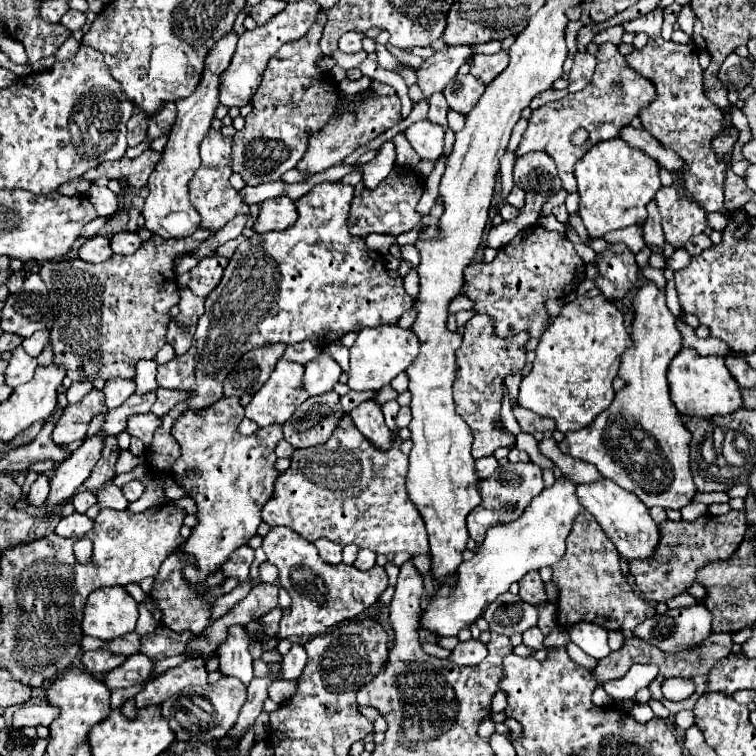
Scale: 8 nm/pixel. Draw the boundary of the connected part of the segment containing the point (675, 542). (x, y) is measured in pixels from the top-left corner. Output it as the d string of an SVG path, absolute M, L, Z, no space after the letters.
M736 511L728 515L706 515L692 523L686 521L662 521L660 525L660 543L654 555L646 559L626 559L630 575L634 577L636 587L648 601L666 603L670 597L682 593L688 585L694 583L698 569L714 561L714 543L736 543L738 549L738 535L736 535Z

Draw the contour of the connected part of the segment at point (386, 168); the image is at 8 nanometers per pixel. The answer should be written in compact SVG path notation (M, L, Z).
M392 141L384 143L378 157L372 159L370 163L360 165L362 169L362 183L366 189L376 189L380 185L380 181L384 181L388 177L388 173L394 167L394 157L396 157L396 147Z

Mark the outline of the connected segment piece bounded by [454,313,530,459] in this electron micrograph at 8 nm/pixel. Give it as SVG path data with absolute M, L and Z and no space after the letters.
M476 313L466 325L464 325L464 341L456 353L458 357L458 381L454 383L454 401L456 411L462 415L462 419L468 423L468 427L474 433L472 443L472 457L488 457L500 447L510 447L516 443L516 437L506 431L498 429L500 423L500 407L504 397L504 379L514 373L522 373L526 365L526 343L530 341L530 335L526 331L500 339L494 337L494 319Z

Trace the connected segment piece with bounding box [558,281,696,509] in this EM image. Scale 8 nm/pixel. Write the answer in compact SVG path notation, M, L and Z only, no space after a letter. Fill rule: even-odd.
M646 281L638 293L634 295L632 301L632 309L634 309L634 319L630 325L630 335L632 335L632 347L628 347L622 357L620 357L620 371L618 377L626 381L626 387L622 391L616 393L614 401L610 403L610 407L606 411L602 411L586 429L574 431L574 433L566 433L564 439L558 443L558 449L574 459L592 463L602 477L612 479L616 485L620 485L622 489L636 493L636 497L646 505L646 507L664 507L664 509L682 509L686 503L692 501L696 487L692 481L692 473L690 473L690 431L682 425L682 419L678 415L678 409L674 407L670 393L668 393L668 381L666 381L666 369L670 365L670 361L676 357L676 353L682 349L682 335L676 327L676 315L670 313L670 309L666 307L666 295L662 289L656 287L654 281ZM602 427L618 427L618 429L610 429L604 433L604 443L602 443ZM638 427L642 431L646 431L654 441L656 441L656 449L654 451L642 451L638 449Z

